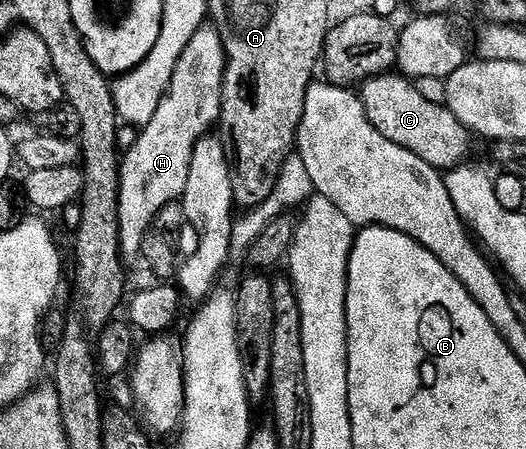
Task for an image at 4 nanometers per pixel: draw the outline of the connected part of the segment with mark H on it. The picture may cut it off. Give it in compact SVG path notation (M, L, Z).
M200 29L185 45L173 81L153 113L153 121L136 135L135 144L126 148L119 171L119 249L124 260L139 259L143 239L151 222L165 205L182 200L189 178L194 147L218 124L223 104L223 69L225 52L218 30Z

